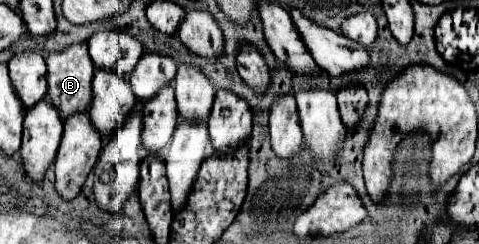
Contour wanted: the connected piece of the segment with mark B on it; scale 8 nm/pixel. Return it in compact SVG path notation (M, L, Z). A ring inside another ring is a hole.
M77 42L67 46L61 52L51 52L47 58L47 94L53 104L59 108L61 118L67 118L71 112L83 110L91 104L91 78L93 78L93 60L87 52L87 42Z

